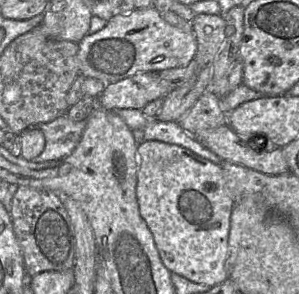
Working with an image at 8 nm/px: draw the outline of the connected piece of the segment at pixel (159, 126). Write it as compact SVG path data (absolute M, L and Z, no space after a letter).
M153 118L143 130L145 141L155 140L178 145L216 164L223 161L194 136L188 134L177 121L164 122Z

